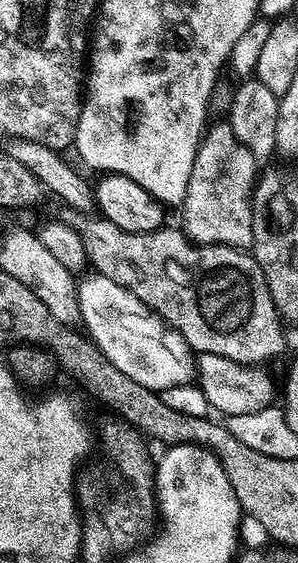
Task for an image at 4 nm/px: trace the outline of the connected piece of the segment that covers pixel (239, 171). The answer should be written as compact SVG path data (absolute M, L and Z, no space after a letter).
M221 122L206 131L195 154L195 166L185 191L185 225L183 231L198 246L222 244L228 248L249 250L252 246L253 205L251 193L259 177L258 159L253 151L231 130L228 122Z

